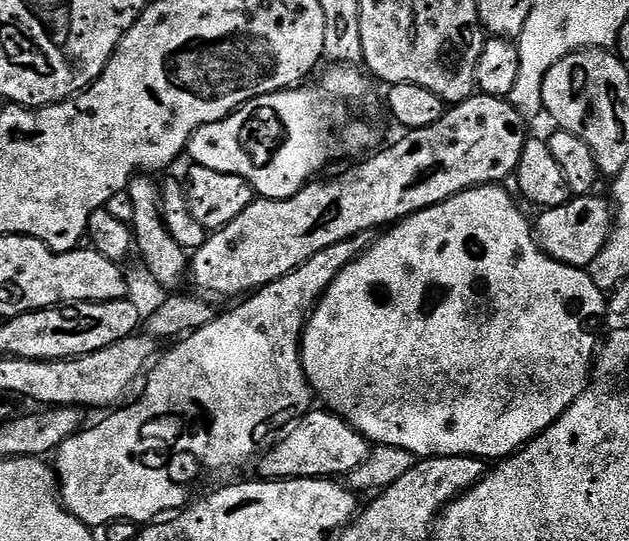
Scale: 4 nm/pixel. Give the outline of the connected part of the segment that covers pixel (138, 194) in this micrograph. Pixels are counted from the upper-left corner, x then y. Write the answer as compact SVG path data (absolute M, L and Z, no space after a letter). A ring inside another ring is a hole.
M136 176L132 178L127 186L126 193L129 200L133 200L133 216L129 223L133 231L133 246L143 257L143 262L147 265L147 270L151 273L151 278L160 286L163 292L175 292L180 289L183 278L189 274L189 254L169 236L169 228L165 228L163 219L163 204L161 201L161 186L158 181L154 182L151 176Z

